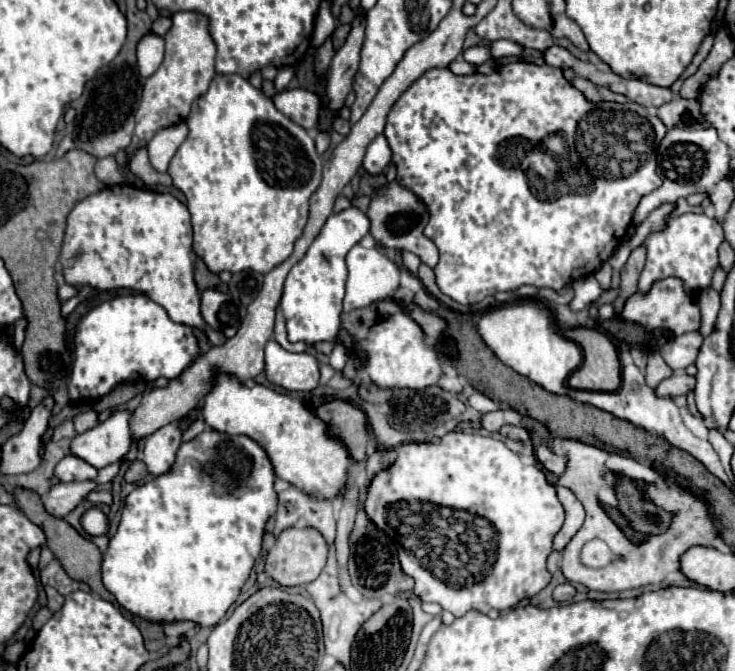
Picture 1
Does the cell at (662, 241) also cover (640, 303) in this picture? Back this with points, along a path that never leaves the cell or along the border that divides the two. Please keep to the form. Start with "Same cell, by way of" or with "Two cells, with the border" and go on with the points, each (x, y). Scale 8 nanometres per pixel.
Two cells, with the border (638, 291), (646, 294), (651, 291), (655, 282), (675, 277), (680, 280), (680, 283), (683, 283), (684, 291), (688, 295), (697, 295)

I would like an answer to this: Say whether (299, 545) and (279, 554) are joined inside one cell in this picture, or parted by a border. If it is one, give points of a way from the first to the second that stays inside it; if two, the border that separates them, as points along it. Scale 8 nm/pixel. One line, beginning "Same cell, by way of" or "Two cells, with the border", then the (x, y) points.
Same cell, by way of (290, 554)

